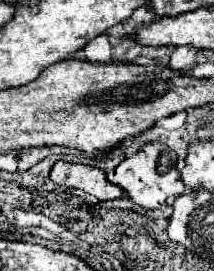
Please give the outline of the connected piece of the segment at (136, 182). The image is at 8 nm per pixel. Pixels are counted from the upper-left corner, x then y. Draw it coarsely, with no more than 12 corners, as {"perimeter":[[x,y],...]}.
{"perimeter":[[144,144],[106,176],[134,204],[156,210],[184,184],[174,150]]}

